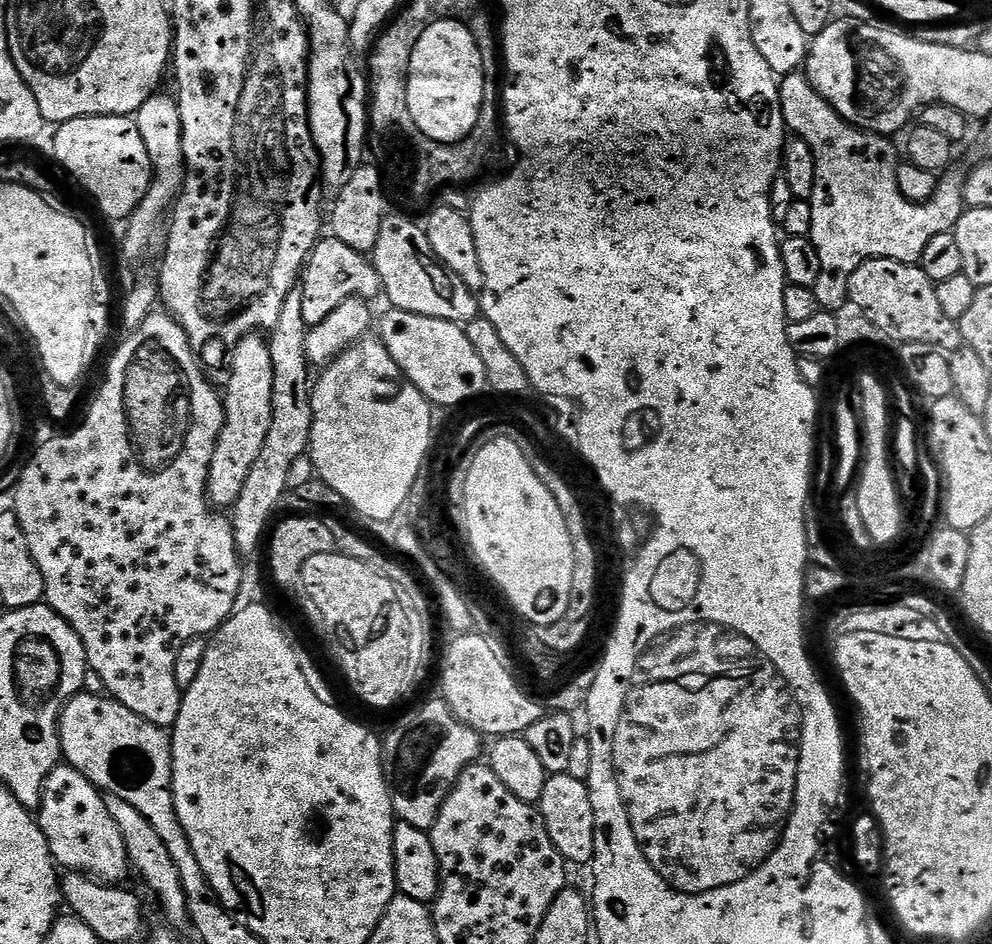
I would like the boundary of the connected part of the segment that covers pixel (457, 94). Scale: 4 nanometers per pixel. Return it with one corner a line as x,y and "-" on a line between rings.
463,19
455,20
439,20
434,22
426,30
426,34
422,34
422,38
418,38
418,46
414,46
414,58
410,58
410,74
408,75
408,101
410,102
410,114
416,123
416,131
423,139
433,140
439,144
458,144
463,142
469,134
476,129
476,123
480,119
480,111
486,103
484,96
484,56
480,53
480,44
476,41
477,33
471,27
467,28

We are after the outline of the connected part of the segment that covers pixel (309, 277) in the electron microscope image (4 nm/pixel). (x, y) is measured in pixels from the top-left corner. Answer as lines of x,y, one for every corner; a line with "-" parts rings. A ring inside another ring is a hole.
328,234
317,240
314,250
308,255
298,290
302,294
302,318
306,318
311,326
322,322
322,318
327,318
333,310
338,310
342,302
353,298
372,298
375,292
379,293
380,276
365,253

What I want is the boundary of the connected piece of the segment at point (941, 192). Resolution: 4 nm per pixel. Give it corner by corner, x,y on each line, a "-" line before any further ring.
803,71
792,72
780,80
780,101
782,114
788,123
789,129
800,136
810,146
814,153
814,194
812,205
812,234
810,239
818,250
818,259
822,262
822,274
818,274
815,294
821,309
833,314
839,313
843,304
849,303
848,287
850,278
858,266
867,260
897,260
903,264
916,264
922,258
922,250
930,243
934,234
946,234
955,229
958,218
966,207
964,202
963,175
959,176
956,170
949,171
939,177
936,192
925,204
915,204
906,199
902,190
898,190
896,181
896,148
887,135
874,132
865,132
840,116
838,110
831,105
815,89

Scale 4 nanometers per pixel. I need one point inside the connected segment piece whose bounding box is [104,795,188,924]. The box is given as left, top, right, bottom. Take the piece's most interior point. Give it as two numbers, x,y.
146,851

